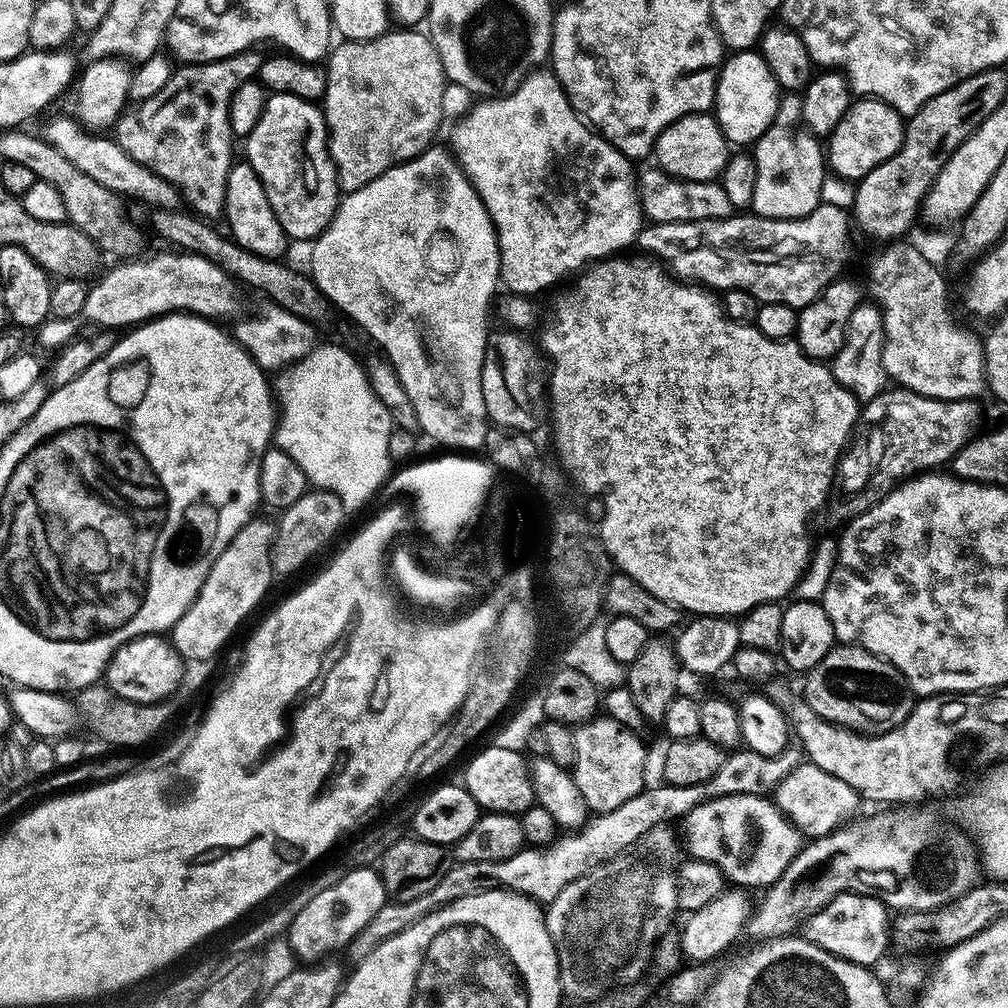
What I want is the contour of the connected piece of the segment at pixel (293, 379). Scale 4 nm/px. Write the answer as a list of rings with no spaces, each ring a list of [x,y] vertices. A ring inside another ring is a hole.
[[[323,344],[316,345],[307,355],[277,373],[274,394],[278,415],[273,441],[275,447],[298,463],[313,487],[334,492],[345,511],[352,512],[378,492],[391,475],[389,438],[394,425],[385,404],[369,386],[363,363],[360,364],[352,353],[336,344]]]

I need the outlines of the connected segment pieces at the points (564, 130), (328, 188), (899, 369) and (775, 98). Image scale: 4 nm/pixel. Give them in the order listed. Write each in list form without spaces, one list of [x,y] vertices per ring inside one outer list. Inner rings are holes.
[[[533,70],[524,77],[524,81],[511,92],[497,94],[491,98],[481,99],[473,103],[471,108],[463,116],[455,121],[452,128],[452,145],[450,151],[460,163],[460,169],[466,174],[466,178],[474,186],[478,198],[486,206],[486,210],[492,219],[492,225],[496,231],[496,241],[500,251],[500,284],[509,293],[519,293],[529,298],[535,297],[535,292],[548,288],[556,283],[562,276],[577,273],[585,266],[605,258],[611,258],[625,250],[631,249],[637,243],[639,234],[646,227],[644,208],[640,205],[640,190],[638,187],[638,172],[633,161],[622,155],[613,145],[601,136],[579,112],[572,109],[572,103],[568,95],[564,93],[564,87],[551,70]]]
[[[285,92],[269,95],[252,132],[247,133],[248,156],[246,163],[254,166],[254,174],[270,198],[270,206],[282,222],[282,230],[293,241],[315,241],[316,237],[328,227],[334,218],[336,207],[342,199],[340,179],[336,176],[336,163],[332,160],[332,151],[328,149],[328,124],[324,121],[323,111],[313,101],[303,100]]]
[[[892,242],[889,248],[884,248],[872,261],[868,264],[868,288],[866,284],[866,292],[870,295],[871,303],[880,309],[880,317],[884,323],[884,349],[882,350],[882,366],[884,367],[884,375],[889,381],[895,382],[901,388],[909,388],[911,392],[917,392],[923,396],[929,396],[935,400],[970,400],[980,398],[986,392],[986,377],[984,374],[984,342],[978,335],[975,336],[968,328],[963,328],[956,321],[954,313],[948,309],[948,284],[944,281],[944,276],[937,265],[931,264],[921,254],[918,254],[914,246],[907,242]]]
[[[736,50],[720,66],[720,76],[716,80],[716,103],[714,115],[724,131],[729,145],[752,146],[756,139],[774,122],[780,105],[782,89],[776,83],[770,66],[756,50]]]

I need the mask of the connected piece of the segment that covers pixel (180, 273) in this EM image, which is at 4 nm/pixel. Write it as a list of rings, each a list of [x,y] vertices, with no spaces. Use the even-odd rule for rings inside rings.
[[[183,250],[168,251],[172,252],[113,263],[113,268],[88,288],[83,319],[96,324],[92,326],[100,330],[128,330],[174,312],[220,318],[216,316],[226,316],[235,310],[238,284],[228,273],[214,266],[205,256]]]

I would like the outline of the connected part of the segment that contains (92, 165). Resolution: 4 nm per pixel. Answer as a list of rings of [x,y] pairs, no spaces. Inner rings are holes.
[[[72,118],[50,121],[42,131],[42,136],[68,158],[78,170],[88,174],[90,178],[94,178],[95,182],[116,192],[120,197],[133,196],[136,200],[156,204],[152,206],[167,205],[164,203],[167,202],[168,191],[170,191],[168,181],[154,174],[146,166],[134,162],[134,158],[130,158],[130,154],[126,154],[126,150],[122,150],[122,146],[117,144],[115,139],[104,134],[93,134]]]

